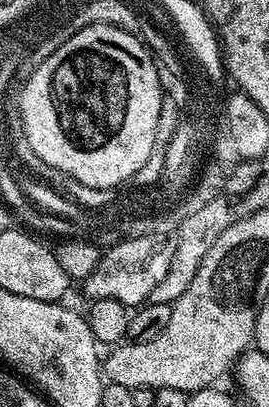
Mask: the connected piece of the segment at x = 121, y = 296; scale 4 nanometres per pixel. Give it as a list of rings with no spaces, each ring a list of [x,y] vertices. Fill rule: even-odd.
[[[131,237],[106,247],[95,270],[83,282],[88,299],[115,298],[115,302],[130,306],[146,303],[151,290],[155,290],[156,284],[167,275],[167,269],[171,267],[171,254],[175,254],[175,249],[169,248],[165,240],[137,240]]]

